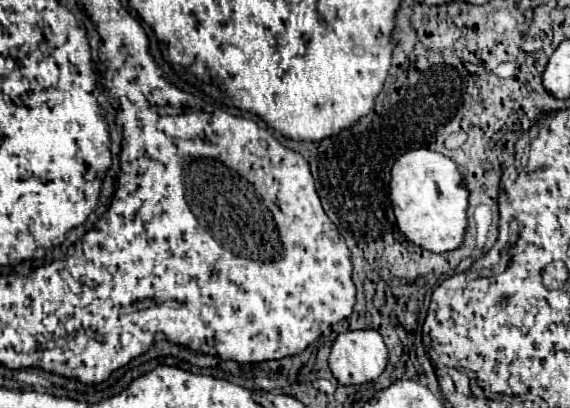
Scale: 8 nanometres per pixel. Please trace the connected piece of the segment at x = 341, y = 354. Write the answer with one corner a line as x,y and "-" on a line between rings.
376,330
340,334
330,352
330,370
344,384
366,384
378,378
388,362
388,350

